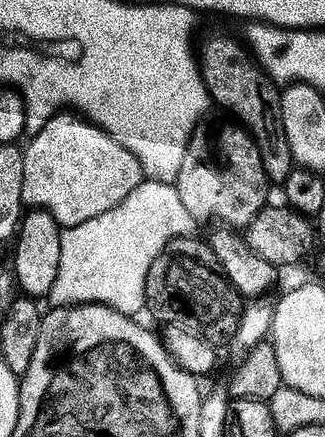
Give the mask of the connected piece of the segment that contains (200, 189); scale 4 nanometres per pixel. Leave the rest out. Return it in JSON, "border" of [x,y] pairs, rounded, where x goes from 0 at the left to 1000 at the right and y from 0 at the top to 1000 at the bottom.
{"border":[[[646,272],[609,288],[566,355],[566,382],[554,382],[542,426],[557,462],[606,508],[671,503],[723,529],[745,529],[822,476],[837,426],[778,309],[708,277]]]}

